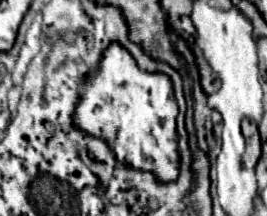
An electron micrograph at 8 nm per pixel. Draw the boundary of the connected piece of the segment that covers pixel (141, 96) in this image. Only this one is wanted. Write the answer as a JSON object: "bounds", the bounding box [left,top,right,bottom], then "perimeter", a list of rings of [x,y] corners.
{"bounds":[72,43,180,183],"perimeter":[[[110,43],[110,47],[102,51],[98,67],[86,73],[82,81],[72,123],[78,131],[106,141],[122,165],[152,173],[158,183],[172,183],[180,175],[176,117],[178,103],[172,79],[166,73],[140,69],[126,47]]]}

